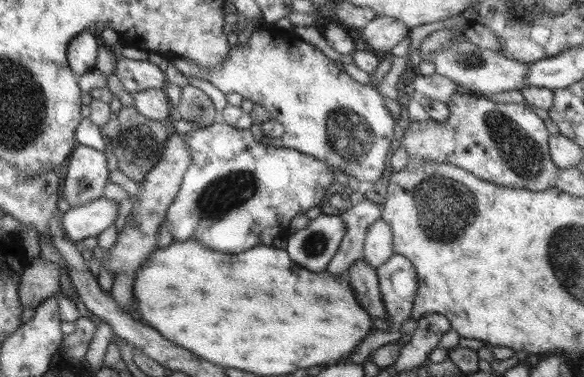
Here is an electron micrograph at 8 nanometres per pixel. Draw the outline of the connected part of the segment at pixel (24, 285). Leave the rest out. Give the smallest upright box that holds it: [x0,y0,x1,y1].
[18,256,60,308]

